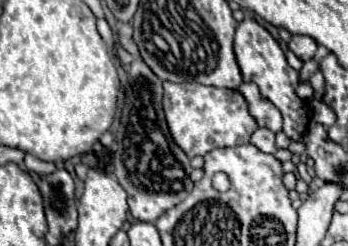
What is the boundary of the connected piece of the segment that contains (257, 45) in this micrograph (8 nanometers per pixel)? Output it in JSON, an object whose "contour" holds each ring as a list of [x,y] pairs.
{"contour":[[[243,19],[237,25],[237,33],[235,33],[235,57],[243,75],[243,81],[249,83],[257,83],[261,89],[261,95],[265,99],[269,99],[283,115],[283,133],[291,139],[291,141],[301,141],[307,125],[309,125],[309,107],[305,101],[299,101],[299,97],[295,95],[295,87],[299,81],[299,73],[289,67],[287,57],[283,53],[283,49],[279,47],[279,43],[273,39],[273,35],[259,25],[255,19]]]}

